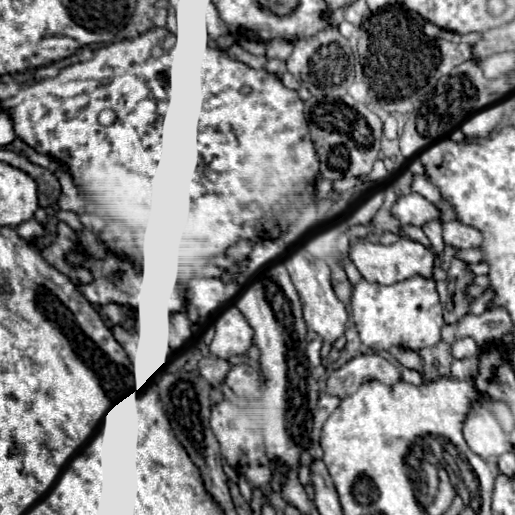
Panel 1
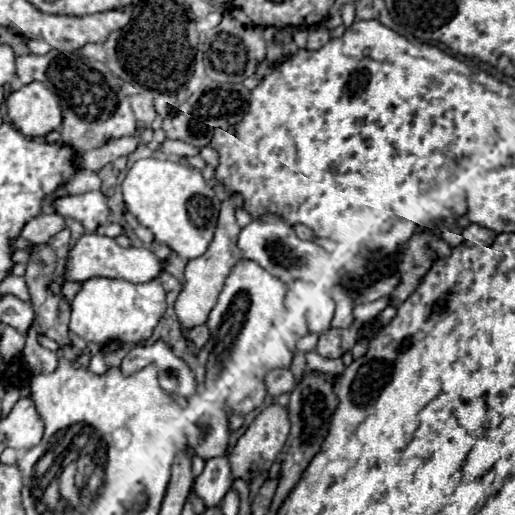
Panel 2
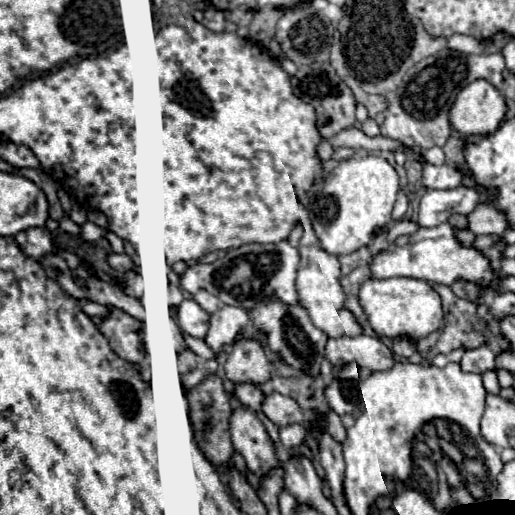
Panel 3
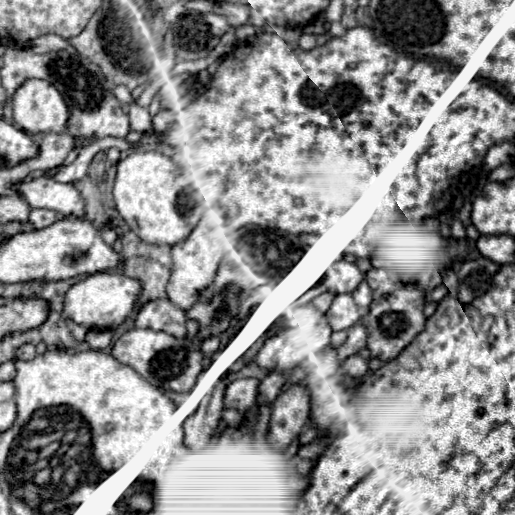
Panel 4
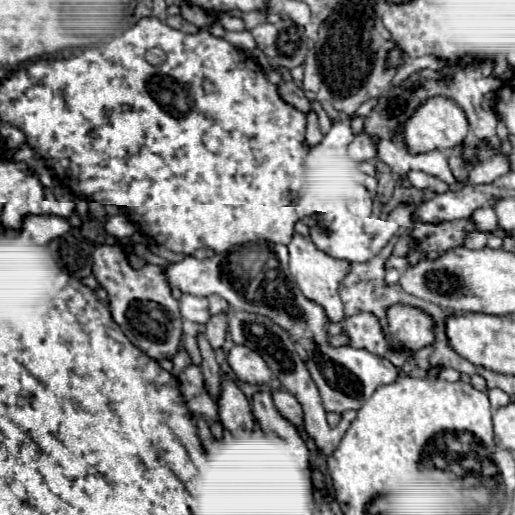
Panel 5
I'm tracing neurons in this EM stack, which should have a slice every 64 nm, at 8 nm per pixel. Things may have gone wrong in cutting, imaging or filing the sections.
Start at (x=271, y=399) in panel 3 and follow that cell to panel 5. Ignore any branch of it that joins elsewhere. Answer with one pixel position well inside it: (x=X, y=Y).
(x=287, y=404)

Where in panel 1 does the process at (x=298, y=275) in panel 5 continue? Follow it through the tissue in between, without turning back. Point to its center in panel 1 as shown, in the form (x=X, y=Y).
(x=323, y=313)

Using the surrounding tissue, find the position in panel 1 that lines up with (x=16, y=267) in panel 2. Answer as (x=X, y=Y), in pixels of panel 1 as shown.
(x=494, y=274)

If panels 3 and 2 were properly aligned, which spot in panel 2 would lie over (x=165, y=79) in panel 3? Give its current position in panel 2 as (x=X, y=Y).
(x=379, y=71)

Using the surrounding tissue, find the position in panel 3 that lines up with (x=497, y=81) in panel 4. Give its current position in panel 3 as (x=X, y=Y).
(x=16, y=78)

